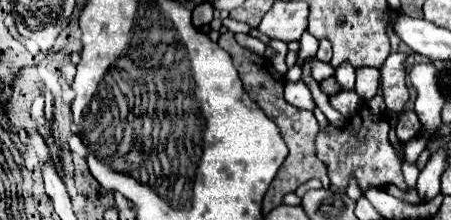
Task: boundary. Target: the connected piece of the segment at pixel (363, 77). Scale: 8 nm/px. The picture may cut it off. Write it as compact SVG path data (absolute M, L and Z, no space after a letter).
M358 68L356 70L356 88L354 90L362 96L362 100L370 100L372 96L376 96L378 78L380 78L378 68Z

